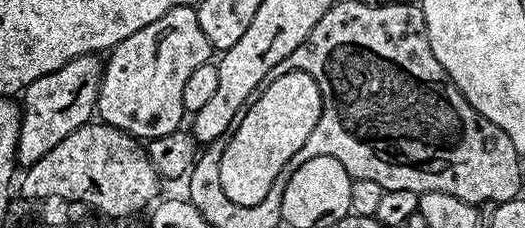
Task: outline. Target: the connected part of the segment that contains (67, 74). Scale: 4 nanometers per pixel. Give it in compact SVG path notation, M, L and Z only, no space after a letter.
M97 54L80 56L67 62L59 70L51 74L43 74L31 86L27 86L23 93L25 104L20 105L21 129L17 143L17 163L28 166L39 162L43 154L47 154L67 134L82 128L84 124L94 119L97 111L97 99L101 89L101 76L105 73L102 57Z

